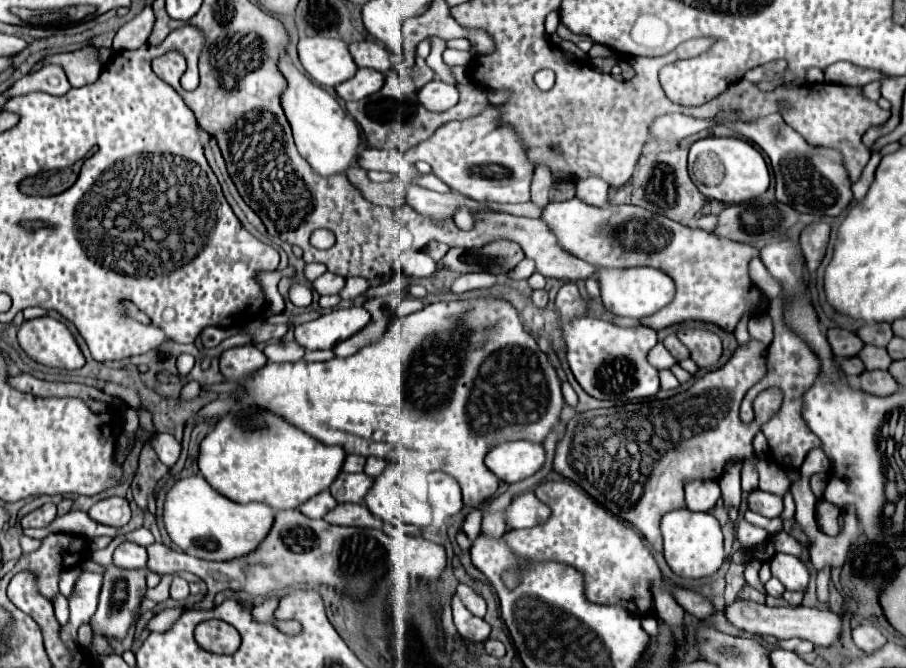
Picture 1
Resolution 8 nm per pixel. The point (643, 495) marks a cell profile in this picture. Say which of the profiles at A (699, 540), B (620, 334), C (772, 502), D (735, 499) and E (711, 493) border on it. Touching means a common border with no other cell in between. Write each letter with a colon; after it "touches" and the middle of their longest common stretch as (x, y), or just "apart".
A: touches (660, 529)
B: touches (633, 400)
C: touches (770, 492)
D: touches (727, 466)
E: touches (691, 480)

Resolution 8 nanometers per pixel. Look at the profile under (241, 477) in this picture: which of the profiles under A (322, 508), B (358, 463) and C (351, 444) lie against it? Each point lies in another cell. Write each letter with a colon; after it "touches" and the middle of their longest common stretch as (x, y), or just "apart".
A: touches (312, 496)
B: touches (344, 462)
C: touches (297, 426)

